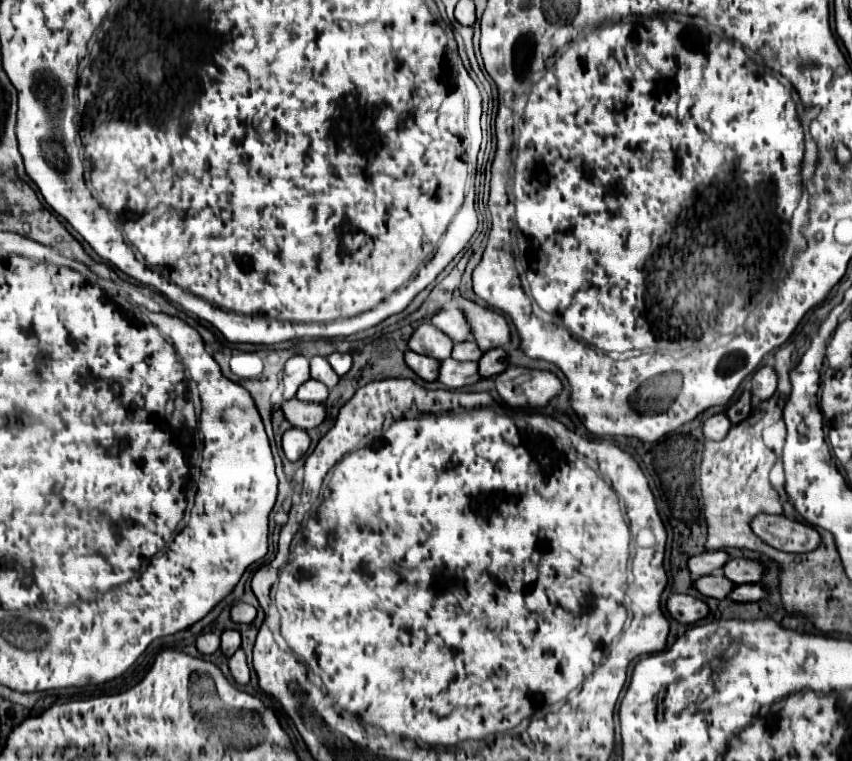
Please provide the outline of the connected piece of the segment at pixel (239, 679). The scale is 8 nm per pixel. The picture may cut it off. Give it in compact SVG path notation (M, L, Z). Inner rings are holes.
M238 649L238 651L230 657L228 667L230 667L230 673L232 673L232 677L234 677L234 681L236 681L238 685L248 685L248 681L250 681L250 669L248 669L248 665L246 665L246 655L244 655L242 649Z

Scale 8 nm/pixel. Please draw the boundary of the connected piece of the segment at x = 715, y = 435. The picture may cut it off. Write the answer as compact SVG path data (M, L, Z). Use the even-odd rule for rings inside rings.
M718 413L712 415L706 423L704 423L704 437L712 439L712 441L720 441L722 437L726 437L726 433L730 431L732 423L726 419L726 413Z

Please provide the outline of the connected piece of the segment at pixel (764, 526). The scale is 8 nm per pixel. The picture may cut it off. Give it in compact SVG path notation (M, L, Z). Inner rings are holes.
M758 515L752 521L752 531L768 545L772 545L780 551L788 551L788 553L806 553L806 551L814 551L820 545L820 533L812 525L792 521L784 515Z

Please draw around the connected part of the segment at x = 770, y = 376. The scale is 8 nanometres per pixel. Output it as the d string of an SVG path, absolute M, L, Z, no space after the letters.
M760 367L754 377L752 377L752 397L756 401L764 401L764 399L770 399L774 395L778 387L778 373L774 371L774 367Z

